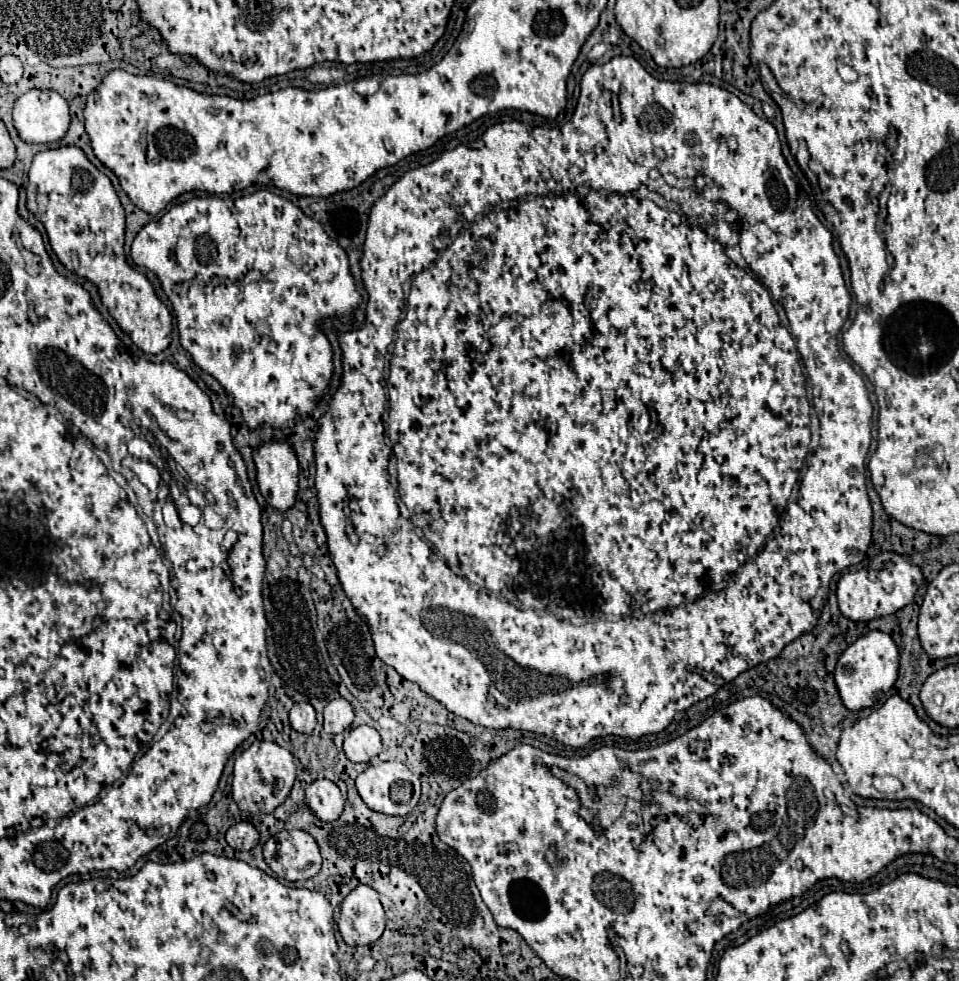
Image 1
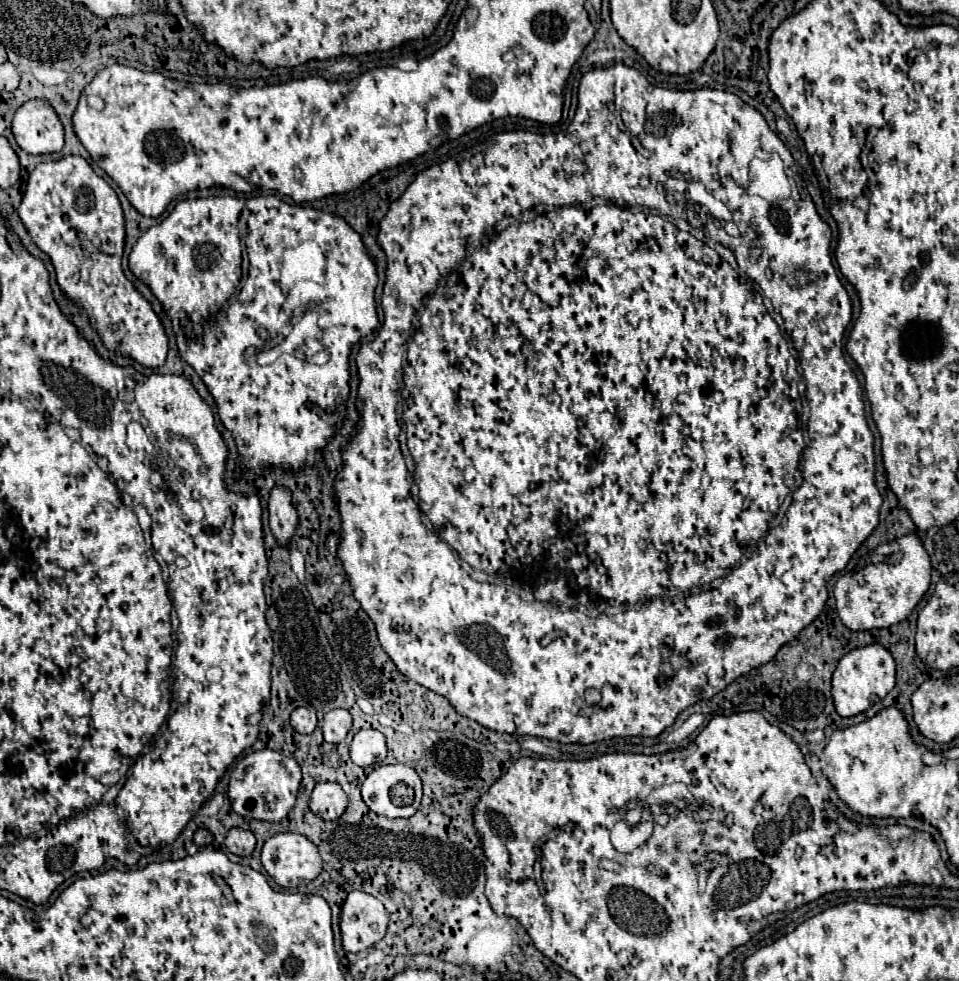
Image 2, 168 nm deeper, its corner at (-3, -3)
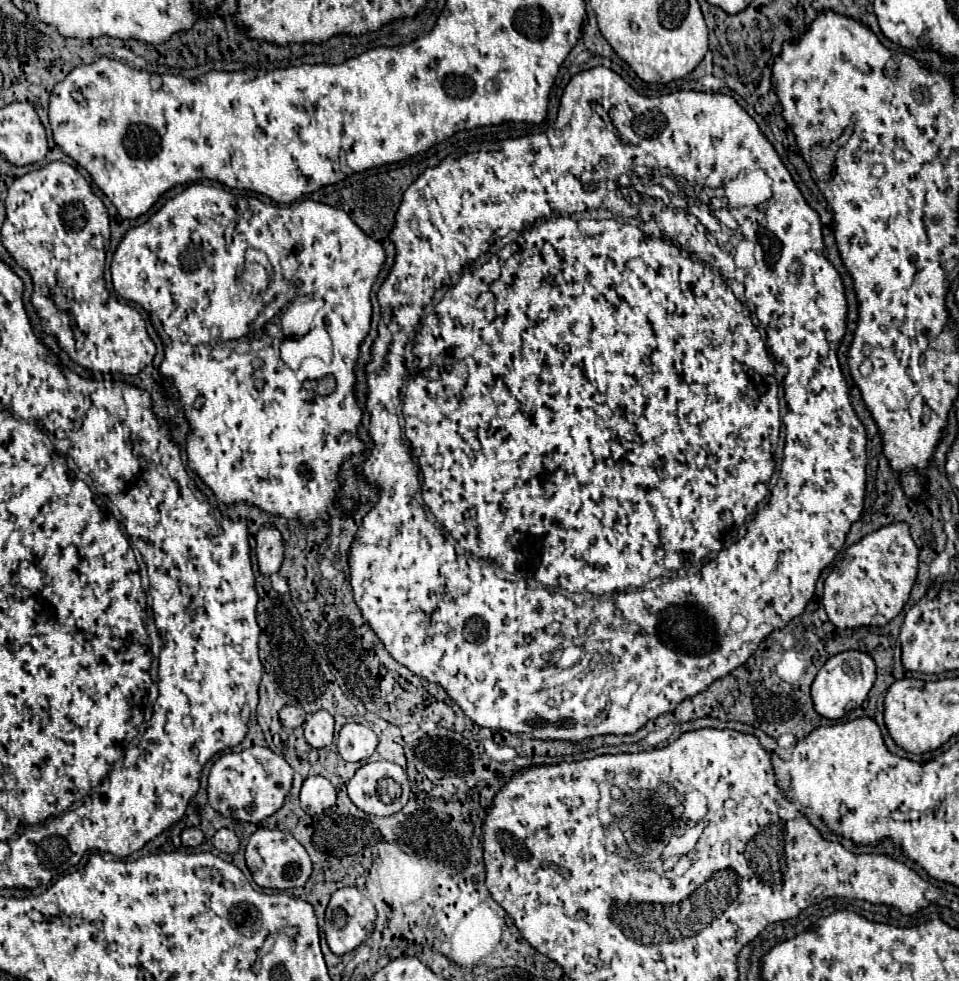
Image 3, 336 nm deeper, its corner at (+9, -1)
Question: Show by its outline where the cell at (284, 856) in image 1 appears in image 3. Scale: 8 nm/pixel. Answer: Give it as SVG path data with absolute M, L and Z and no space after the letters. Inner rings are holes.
M264 828L254 832L246 846L246 864L252 872L254 882L262 888L286 890L294 886L304 886L312 874L312 862L304 846L298 840L294 840L292 834L286 834L282 830Z

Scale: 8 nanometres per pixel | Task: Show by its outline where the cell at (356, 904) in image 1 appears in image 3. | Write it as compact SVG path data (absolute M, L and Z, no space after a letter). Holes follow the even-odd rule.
M340 888L326 908L324 934L330 950L338 956L354 950L372 934L376 922L374 904L358 888Z

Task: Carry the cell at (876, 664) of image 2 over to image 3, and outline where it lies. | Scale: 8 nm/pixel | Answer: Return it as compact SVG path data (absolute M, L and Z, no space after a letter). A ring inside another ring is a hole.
M848 650L828 658L828 662L820 668L820 672L812 682L812 700L816 712L830 720L846 716L850 710L858 708L866 700L870 688L874 686L874 680L876 680L876 664L872 656L866 652Z

